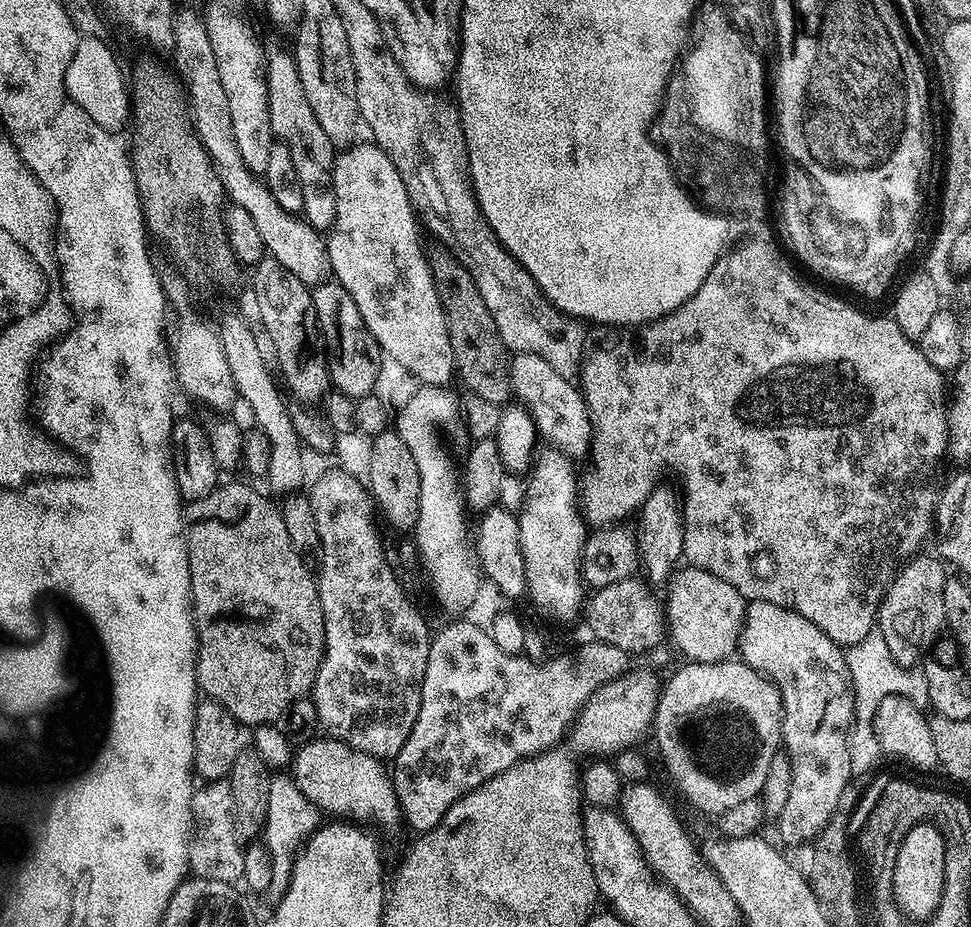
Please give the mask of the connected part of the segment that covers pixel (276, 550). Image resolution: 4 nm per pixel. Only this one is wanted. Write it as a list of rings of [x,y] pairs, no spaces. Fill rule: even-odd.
[[[221,483],[213,492],[206,494],[206,498],[201,500],[191,501],[183,509],[183,519],[186,521],[186,547],[188,549],[188,569],[190,570],[190,611],[192,613],[192,619],[196,625],[196,686],[197,689],[207,699],[214,700],[221,704],[228,712],[244,726],[255,726],[257,724],[270,724],[279,721],[281,717],[287,713],[289,706],[296,700],[307,697],[311,693],[315,683],[316,675],[320,669],[320,663],[324,657],[324,611],[322,610],[322,602],[320,601],[320,585],[317,577],[310,569],[304,565],[305,557],[294,546],[294,542],[290,542],[290,534],[286,534],[286,522],[282,522],[282,514],[279,507],[275,503],[271,504],[262,493],[256,488],[251,488],[248,484],[224,484]]]

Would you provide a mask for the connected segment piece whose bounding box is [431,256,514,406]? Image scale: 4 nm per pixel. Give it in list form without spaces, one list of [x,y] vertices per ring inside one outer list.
[[[453,257],[434,260],[432,263],[436,289],[448,320],[448,333],[454,354],[457,375],[462,378],[469,393],[484,398],[497,406],[504,406],[513,399],[511,386],[510,353],[502,342],[496,323],[488,312],[475,282],[462,264]]]

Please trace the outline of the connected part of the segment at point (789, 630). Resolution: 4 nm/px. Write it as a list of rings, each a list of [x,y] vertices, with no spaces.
[[[761,600],[745,607],[738,652],[745,664],[775,684],[784,703],[782,748],[792,763],[792,781],[790,798],[778,812],[780,836],[788,844],[815,841],[830,822],[839,795],[853,779],[848,733],[856,707],[844,652],[802,614]]]

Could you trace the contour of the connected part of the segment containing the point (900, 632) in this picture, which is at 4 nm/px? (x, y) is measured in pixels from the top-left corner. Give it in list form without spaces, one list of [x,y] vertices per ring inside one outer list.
[[[924,555],[913,557],[900,569],[884,593],[877,612],[877,629],[884,637],[891,657],[903,668],[913,669],[925,659],[928,648],[945,625],[943,591],[948,572],[939,557]]]

